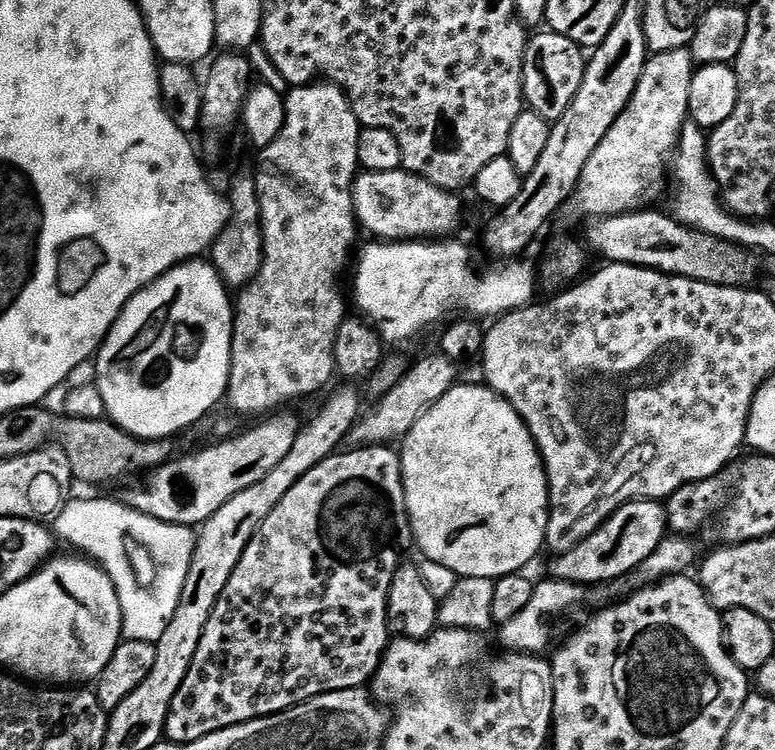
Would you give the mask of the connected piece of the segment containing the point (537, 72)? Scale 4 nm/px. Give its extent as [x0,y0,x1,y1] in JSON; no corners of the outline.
[524,30,585,122]

